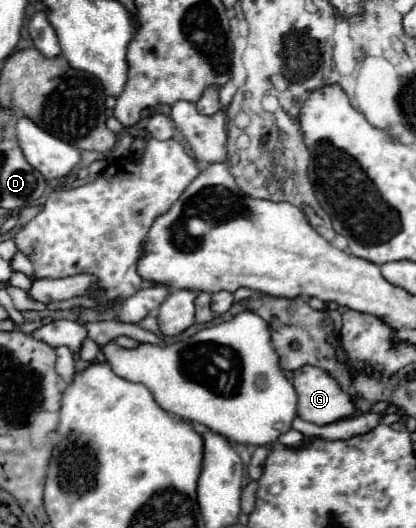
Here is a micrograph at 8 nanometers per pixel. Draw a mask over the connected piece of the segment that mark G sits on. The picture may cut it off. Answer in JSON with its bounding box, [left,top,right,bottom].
[293,367,357,425]

